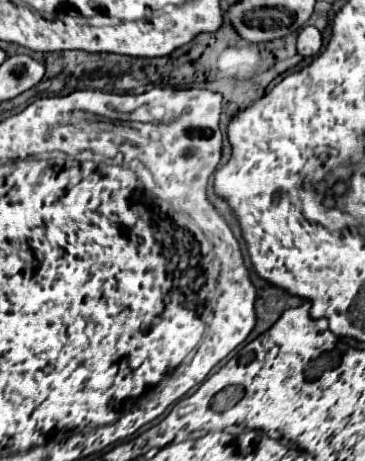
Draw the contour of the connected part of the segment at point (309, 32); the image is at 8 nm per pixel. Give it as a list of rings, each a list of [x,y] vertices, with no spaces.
[[[306,26],[300,30],[296,38],[296,48],[300,56],[316,56],[322,48],[322,36],[314,26]]]

